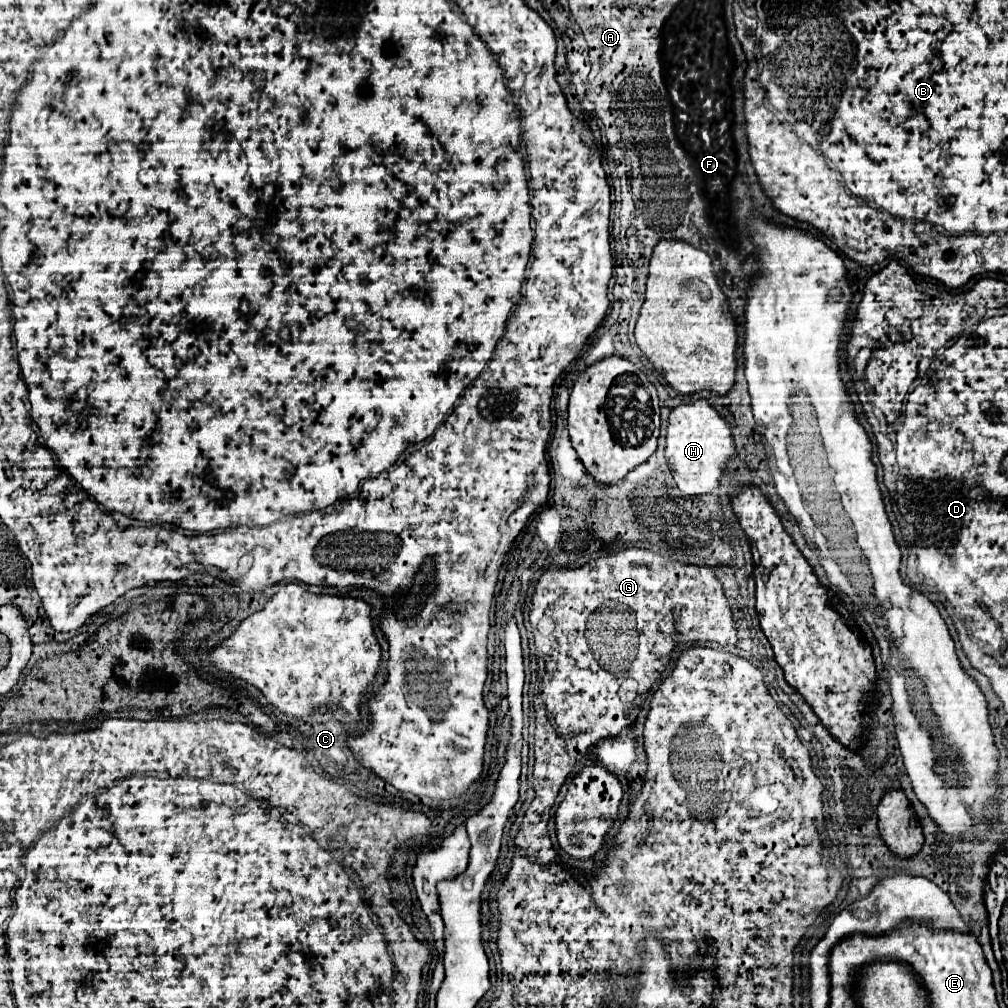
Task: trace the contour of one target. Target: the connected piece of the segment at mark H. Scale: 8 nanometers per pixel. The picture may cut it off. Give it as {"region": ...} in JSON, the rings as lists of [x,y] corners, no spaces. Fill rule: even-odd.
{"region":[[[706,399],[676,405],[670,411],[666,431],[666,459],[672,469],[674,481],[684,495],[712,493],[720,483],[720,475],[726,461],[734,453],[736,451],[730,427]]]}

